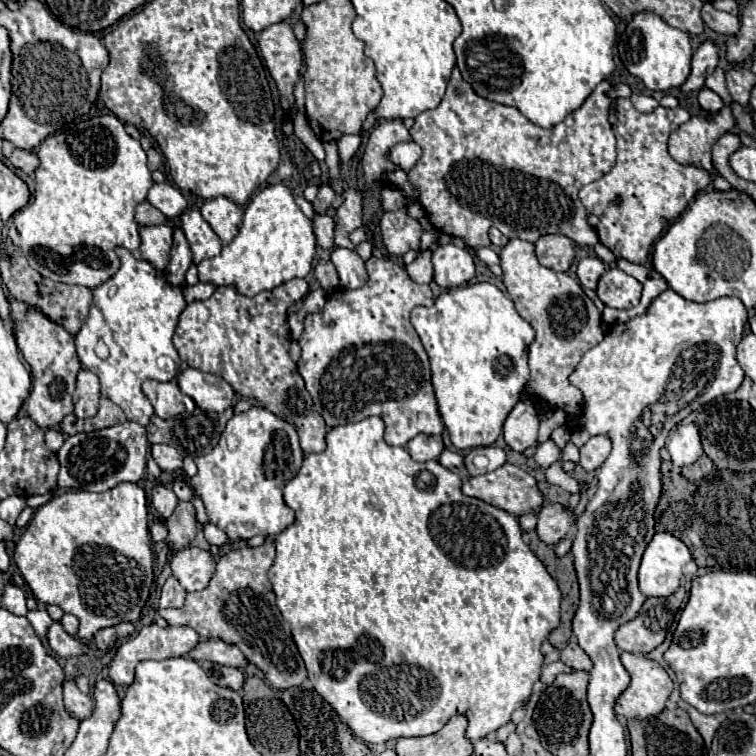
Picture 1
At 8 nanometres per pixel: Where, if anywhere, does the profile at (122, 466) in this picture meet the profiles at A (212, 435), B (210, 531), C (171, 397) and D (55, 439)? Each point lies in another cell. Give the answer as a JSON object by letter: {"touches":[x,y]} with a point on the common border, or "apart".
{"A":{"touches":[146,435]},"B":"apart","C":"apart","D":{"touches":[62,444]}}

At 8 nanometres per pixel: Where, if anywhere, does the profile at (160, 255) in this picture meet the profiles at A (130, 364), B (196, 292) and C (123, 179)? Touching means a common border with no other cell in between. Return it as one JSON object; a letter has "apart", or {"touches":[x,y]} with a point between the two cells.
{"A":{"touches":[147,262]},"B":"apart","C":{"touches":[139,239]}}

